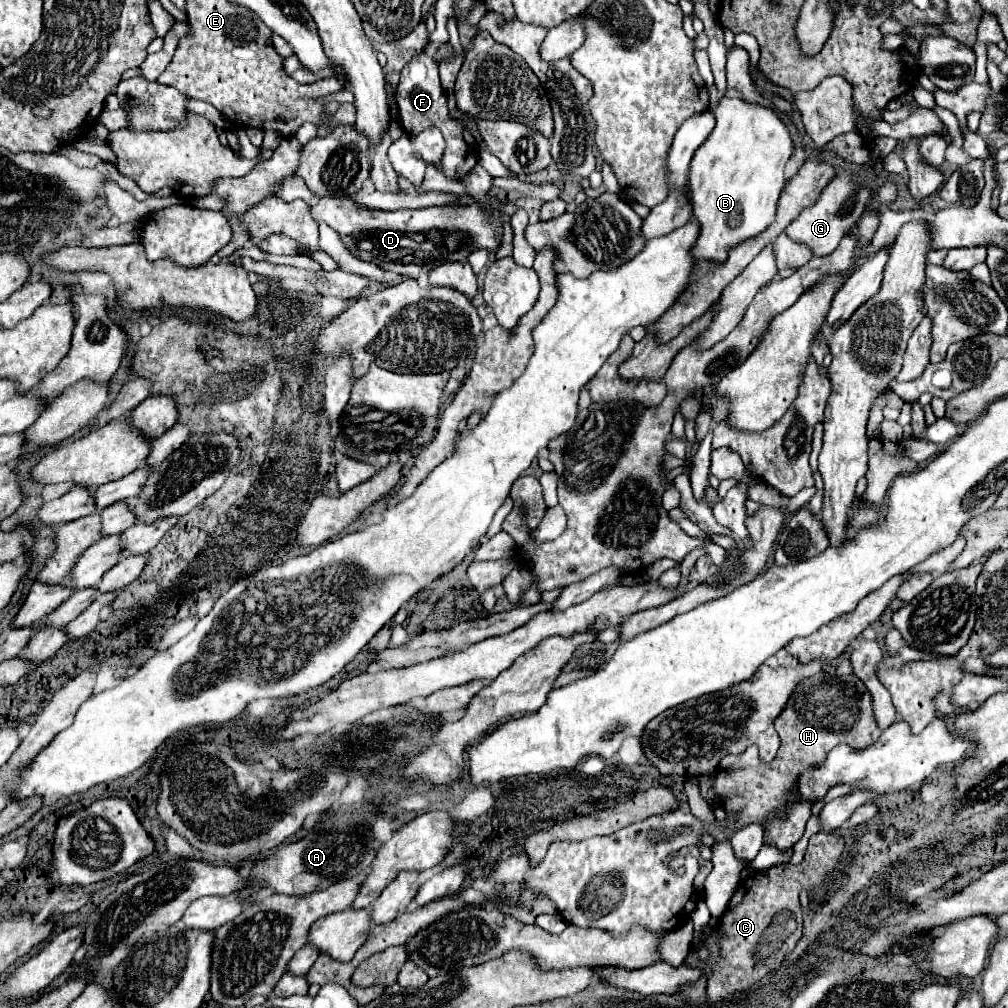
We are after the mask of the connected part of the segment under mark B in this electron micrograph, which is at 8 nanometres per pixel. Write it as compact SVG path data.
M715 84L707 90L716 128L696 150L688 172L692 216L700 224L692 258L720 264L728 258L732 246L754 238L774 222L778 198L784 188L784 166L792 156L792 138L772 108L720 97Z

